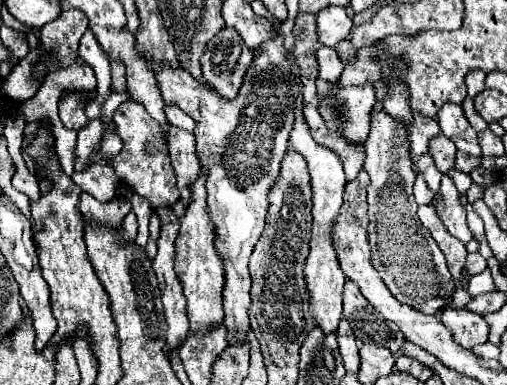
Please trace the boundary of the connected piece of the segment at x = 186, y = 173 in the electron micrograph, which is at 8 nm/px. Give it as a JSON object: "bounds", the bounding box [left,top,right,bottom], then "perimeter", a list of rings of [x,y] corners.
{"bounds":[169,126,201,208],"perimeter":[[[171,126],[169,130],[169,156],[171,166],[177,176],[177,188],[181,194],[181,202],[187,208],[191,198],[191,184],[201,176],[201,164],[195,156],[195,136]]]}

